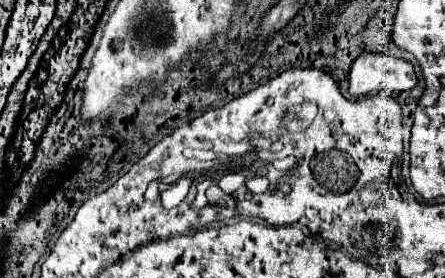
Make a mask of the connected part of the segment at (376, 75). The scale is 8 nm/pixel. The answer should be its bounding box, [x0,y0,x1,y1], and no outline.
[350,53,416,95]

